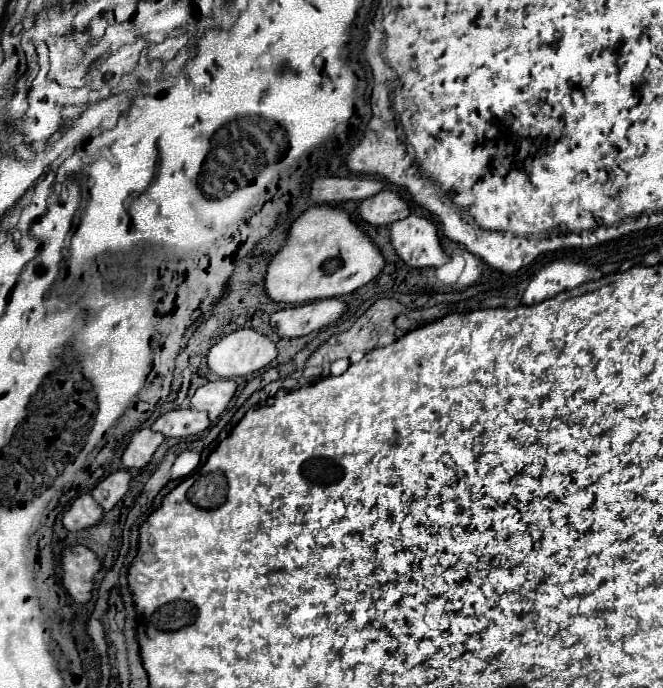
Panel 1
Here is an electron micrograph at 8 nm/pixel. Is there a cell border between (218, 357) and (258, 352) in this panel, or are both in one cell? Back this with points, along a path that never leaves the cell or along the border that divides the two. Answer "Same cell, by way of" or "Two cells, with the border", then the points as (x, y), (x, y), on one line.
Same cell, by way of (238, 353)

